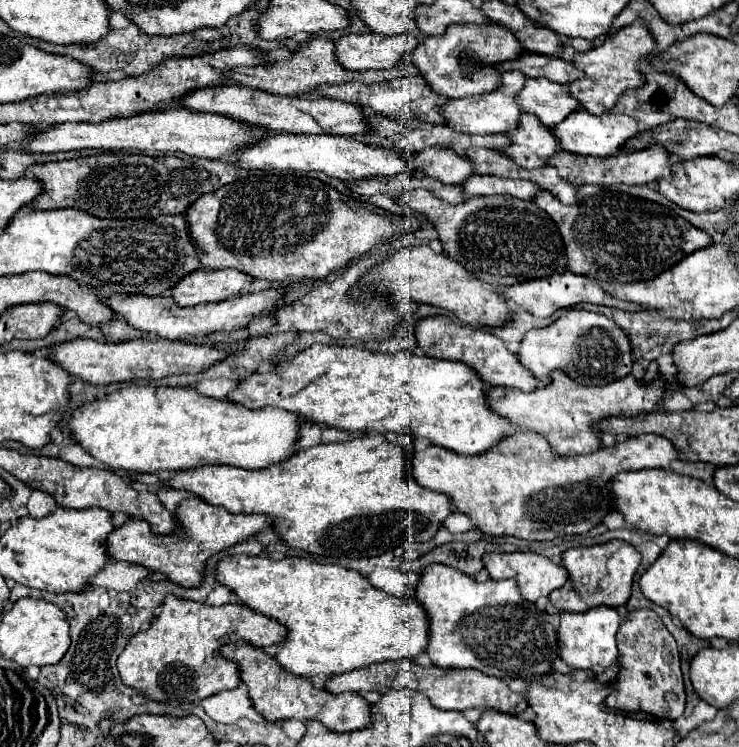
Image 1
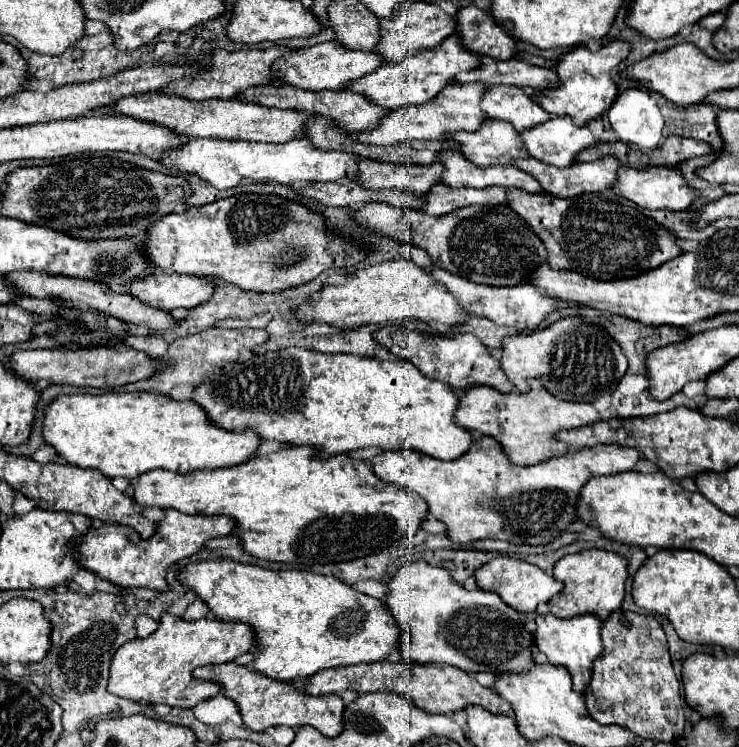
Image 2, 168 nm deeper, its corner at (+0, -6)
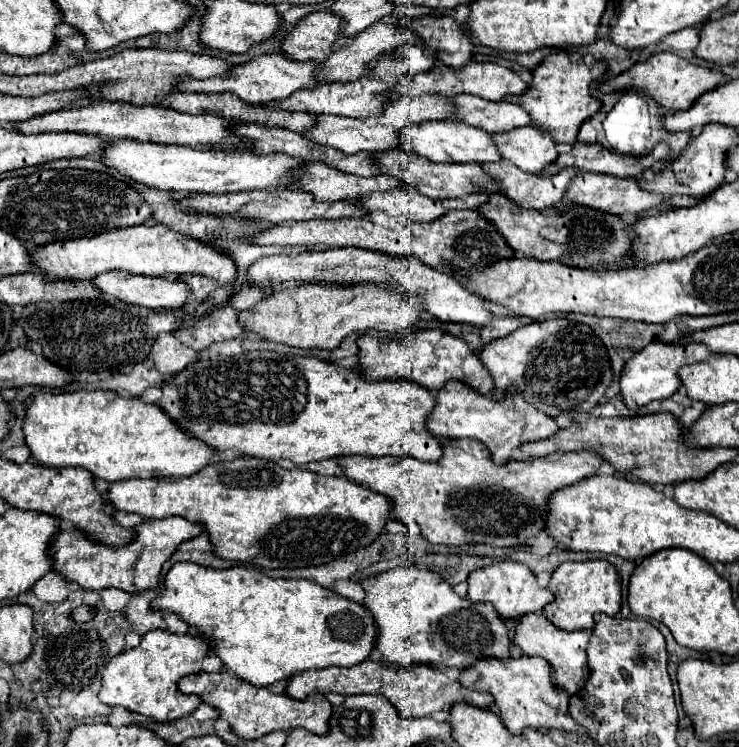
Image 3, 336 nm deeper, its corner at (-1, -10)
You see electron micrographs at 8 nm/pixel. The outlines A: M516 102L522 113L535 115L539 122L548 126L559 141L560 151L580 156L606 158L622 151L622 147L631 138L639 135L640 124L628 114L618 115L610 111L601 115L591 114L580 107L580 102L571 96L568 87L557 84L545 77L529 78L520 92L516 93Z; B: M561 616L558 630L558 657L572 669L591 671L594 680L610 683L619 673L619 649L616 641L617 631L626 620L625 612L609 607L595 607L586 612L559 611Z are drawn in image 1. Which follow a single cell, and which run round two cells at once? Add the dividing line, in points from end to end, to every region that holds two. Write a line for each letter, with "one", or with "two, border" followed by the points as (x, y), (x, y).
A: two, border (579, 108), (571, 111), (562, 120), (549, 128)
B: one

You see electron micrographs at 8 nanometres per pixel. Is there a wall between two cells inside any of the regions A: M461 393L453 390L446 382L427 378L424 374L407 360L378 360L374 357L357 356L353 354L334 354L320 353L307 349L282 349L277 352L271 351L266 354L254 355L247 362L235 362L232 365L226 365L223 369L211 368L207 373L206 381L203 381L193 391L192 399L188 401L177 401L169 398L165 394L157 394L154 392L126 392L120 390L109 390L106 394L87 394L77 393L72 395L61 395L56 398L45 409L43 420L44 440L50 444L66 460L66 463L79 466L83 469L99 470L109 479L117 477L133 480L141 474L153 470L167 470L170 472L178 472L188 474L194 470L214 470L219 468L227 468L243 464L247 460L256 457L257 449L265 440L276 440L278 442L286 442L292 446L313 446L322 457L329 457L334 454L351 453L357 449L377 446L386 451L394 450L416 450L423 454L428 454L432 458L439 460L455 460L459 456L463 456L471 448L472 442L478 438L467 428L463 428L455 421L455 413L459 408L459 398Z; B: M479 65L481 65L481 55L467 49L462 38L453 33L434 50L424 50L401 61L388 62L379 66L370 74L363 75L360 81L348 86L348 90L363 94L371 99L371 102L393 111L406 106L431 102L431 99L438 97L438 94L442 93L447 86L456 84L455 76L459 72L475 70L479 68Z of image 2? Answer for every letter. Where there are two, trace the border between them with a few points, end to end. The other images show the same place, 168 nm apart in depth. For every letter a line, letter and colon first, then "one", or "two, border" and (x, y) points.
A: two, border (191, 399), (221, 427), (229, 430), (250, 427), (264, 440)
B: one

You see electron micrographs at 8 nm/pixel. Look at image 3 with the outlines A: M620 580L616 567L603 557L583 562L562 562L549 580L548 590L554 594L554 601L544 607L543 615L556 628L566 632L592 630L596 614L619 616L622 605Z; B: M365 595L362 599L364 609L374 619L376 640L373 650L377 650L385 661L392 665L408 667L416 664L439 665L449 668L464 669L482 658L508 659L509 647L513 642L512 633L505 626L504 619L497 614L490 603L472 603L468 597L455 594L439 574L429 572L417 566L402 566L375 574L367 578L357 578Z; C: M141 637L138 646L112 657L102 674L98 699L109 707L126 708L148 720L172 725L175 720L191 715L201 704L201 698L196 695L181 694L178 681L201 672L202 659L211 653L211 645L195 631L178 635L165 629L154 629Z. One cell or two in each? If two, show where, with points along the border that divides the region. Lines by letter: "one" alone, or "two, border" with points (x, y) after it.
A: one
B: one
C: one

